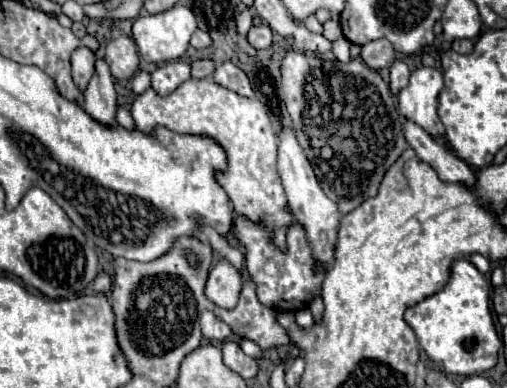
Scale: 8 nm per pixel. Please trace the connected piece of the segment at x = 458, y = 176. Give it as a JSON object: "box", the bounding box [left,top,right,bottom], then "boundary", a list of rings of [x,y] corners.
{"box":[404,121,476,185],"boundary":[[[406,121],[404,137],[406,137],[408,145],[416,151],[416,157],[422,163],[432,165],[442,181],[474,185],[474,181],[476,181],[474,171],[462,159],[458,159],[454,153],[450,153],[448,149],[438,145],[420,125],[416,125],[414,121]]]}

